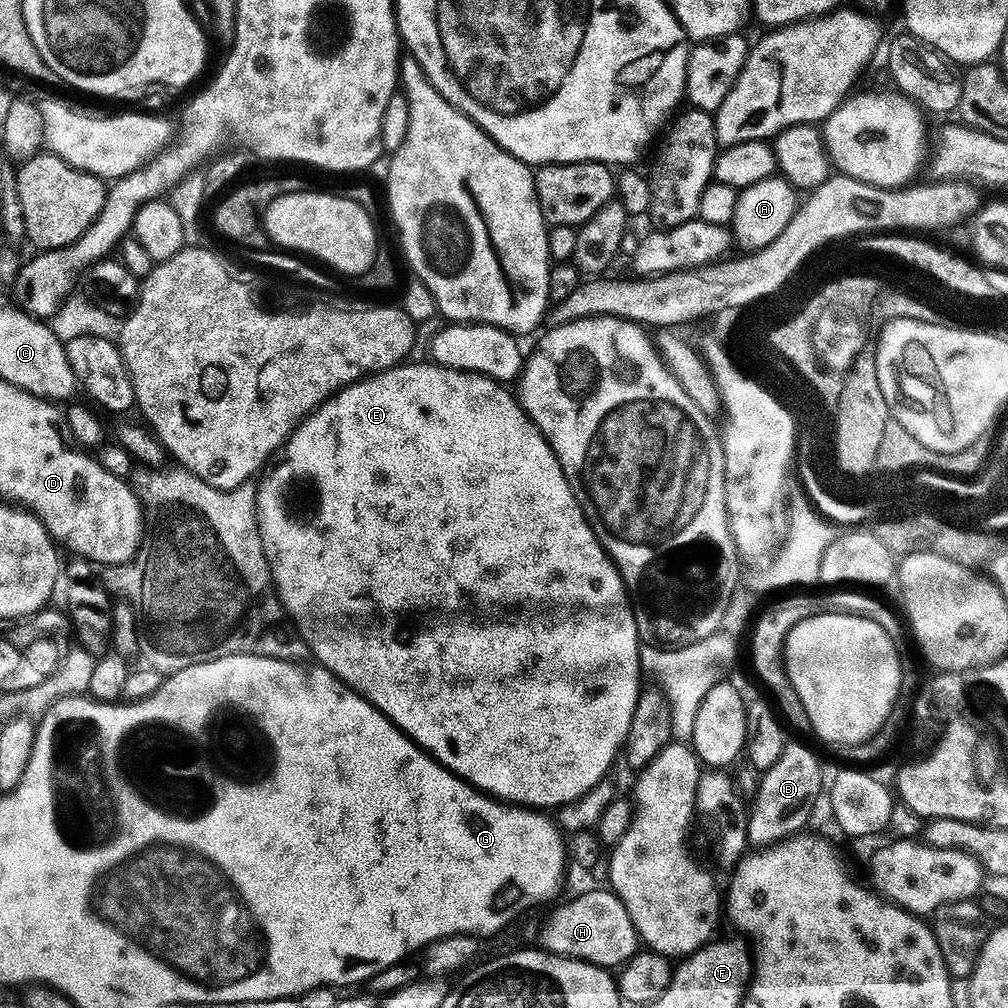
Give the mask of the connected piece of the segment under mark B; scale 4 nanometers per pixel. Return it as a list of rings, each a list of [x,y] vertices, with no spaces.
[[[792,742],[761,780],[764,781],[756,792],[756,801],[750,804],[748,817],[748,842],[756,850],[772,848],[809,827],[809,809],[824,790],[822,761],[806,745]]]

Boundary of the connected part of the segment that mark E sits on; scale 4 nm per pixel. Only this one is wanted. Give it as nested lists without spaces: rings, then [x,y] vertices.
[[[405,362],[398,368],[391,368],[385,372],[377,372],[374,376],[367,376],[357,384],[344,388],[337,396],[324,403],[317,412],[313,412],[299,428],[293,432],[288,443],[279,453],[278,459],[263,473],[262,479],[256,488],[256,521],[260,527],[260,537],[268,565],[272,571],[272,582],[276,585],[276,593],[284,604],[288,619],[292,621],[300,637],[308,644],[308,651],[314,657],[315,663],[327,672],[334,673],[340,681],[352,689],[353,692],[374,705],[395,728],[399,728],[405,736],[409,736],[423,752],[427,752],[432,759],[450,770],[460,780],[472,785],[477,792],[491,796],[493,800],[511,804],[517,808],[531,808],[533,810],[559,810],[573,804],[576,800],[590,794],[600,783],[609,779],[608,771],[616,759],[621,759],[627,736],[630,734],[631,722],[634,720],[635,708],[638,706],[642,693],[640,676],[640,650],[642,641],[636,615],[632,609],[632,602],[628,595],[620,571],[609,556],[607,550],[600,545],[600,540],[592,528],[592,523],[586,518],[582,506],[572,492],[570,482],[548,445],[548,439],[540,433],[540,427],[529,418],[528,413],[520,405],[519,399],[507,392],[505,385],[498,380],[491,380],[488,376],[479,376],[477,372],[463,372],[453,368],[444,368],[440,364],[425,362],[412,364]]]

